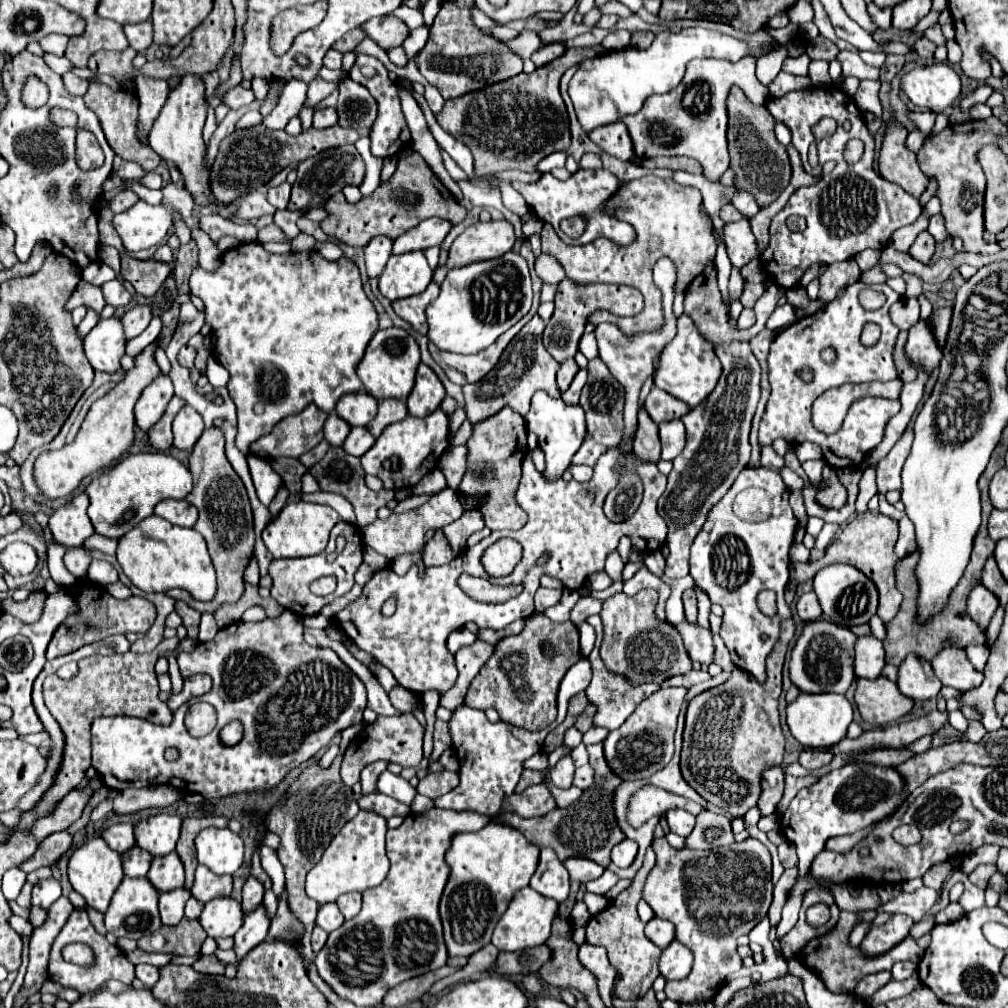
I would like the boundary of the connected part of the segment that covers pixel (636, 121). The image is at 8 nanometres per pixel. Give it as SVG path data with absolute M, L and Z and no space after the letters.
M695 58L687 64L683 82L659 96L647 98L637 114L625 116L623 122L629 128L635 154L639 158L653 156L689 156L701 162L705 178L717 182L719 176L729 168L727 152L727 94L731 86L739 86L747 98L755 104L765 104L769 88L763 86L755 76L755 58L743 58L739 62L727 62L717 58Z

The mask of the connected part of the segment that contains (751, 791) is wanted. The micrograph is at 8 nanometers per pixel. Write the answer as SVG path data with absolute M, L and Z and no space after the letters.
M793 620L783 622L781 640L777 642L775 650L767 658L767 682L765 684L755 682L755 678L751 678L751 674L735 668L731 678L725 684L695 696L687 706L685 730L683 730L683 750L681 750L681 774L683 774L685 782L697 794L701 794L701 798L705 802L715 804L733 816L745 816L747 810L751 810L757 804L759 794L761 794L761 786L759 786L761 772L783 762L785 738L783 738L783 730L781 730L777 698L782 693L785 648L787 648L787 642L791 640L793 632L795 632Z

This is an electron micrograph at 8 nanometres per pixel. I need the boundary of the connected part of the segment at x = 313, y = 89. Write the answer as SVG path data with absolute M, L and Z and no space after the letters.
M315 78L315 80L309 84L309 92L307 92L307 100L305 100L303 108L307 108L307 106L317 106L317 104L319 104L323 98L327 98L333 90L335 90L335 84L333 84L333 82Z

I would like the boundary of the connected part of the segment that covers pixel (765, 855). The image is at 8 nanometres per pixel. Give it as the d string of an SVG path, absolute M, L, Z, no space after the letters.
M665 838L653 842L653 850L657 854L657 864L647 876L643 900L653 908L655 916L669 920L675 924L675 938L687 946L693 956L693 970L691 974L681 982L667 982L665 994L669 1000L675 1002L709 1002L719 992L719 986L727 980L729 974L741 970L743 960L737 954L737 938L741 934L749 934L751 928L755 928L769 910L773 884L771 884L771 854L769 850L755 838L747 838L743 842L733 842L731 846L719 848L719 850L675 850L667 844Z

